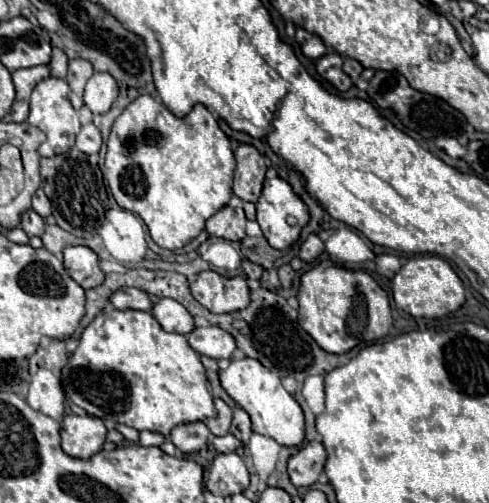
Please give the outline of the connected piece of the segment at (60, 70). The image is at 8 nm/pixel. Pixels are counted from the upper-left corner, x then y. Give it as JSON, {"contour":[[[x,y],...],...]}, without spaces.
{"contour":[[[53,49],[53,55],[51,55],[51,63],[49,63],[49,67],[51,67],[51,75],[55,75],[55,77],[65,77],[67,75],[67,63],[69,63],[69,59],[67,59],[67,55],[61,51],[61,49]]]}

